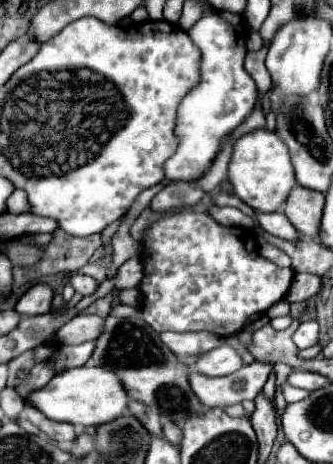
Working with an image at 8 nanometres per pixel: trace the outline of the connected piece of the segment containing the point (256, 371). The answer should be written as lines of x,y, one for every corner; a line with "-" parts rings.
255,361
225,377
207,377
193,373
189,381
191,389
205,407
229,407
243,403
245,399
253,401
261,393
271,369
273,367
269,363

